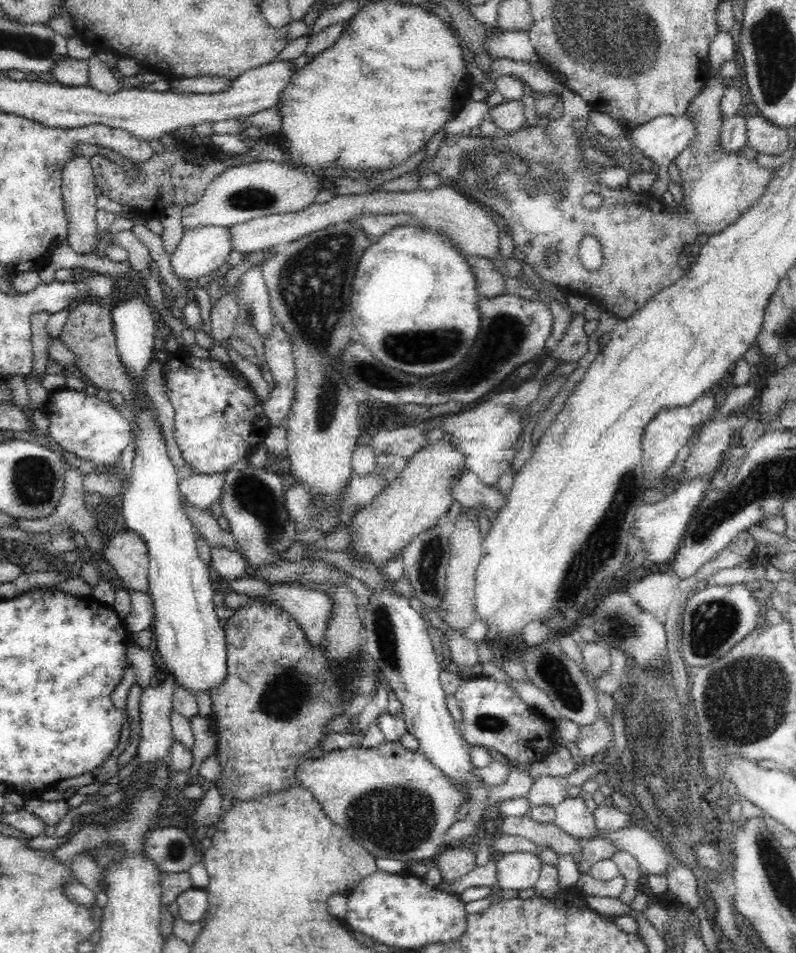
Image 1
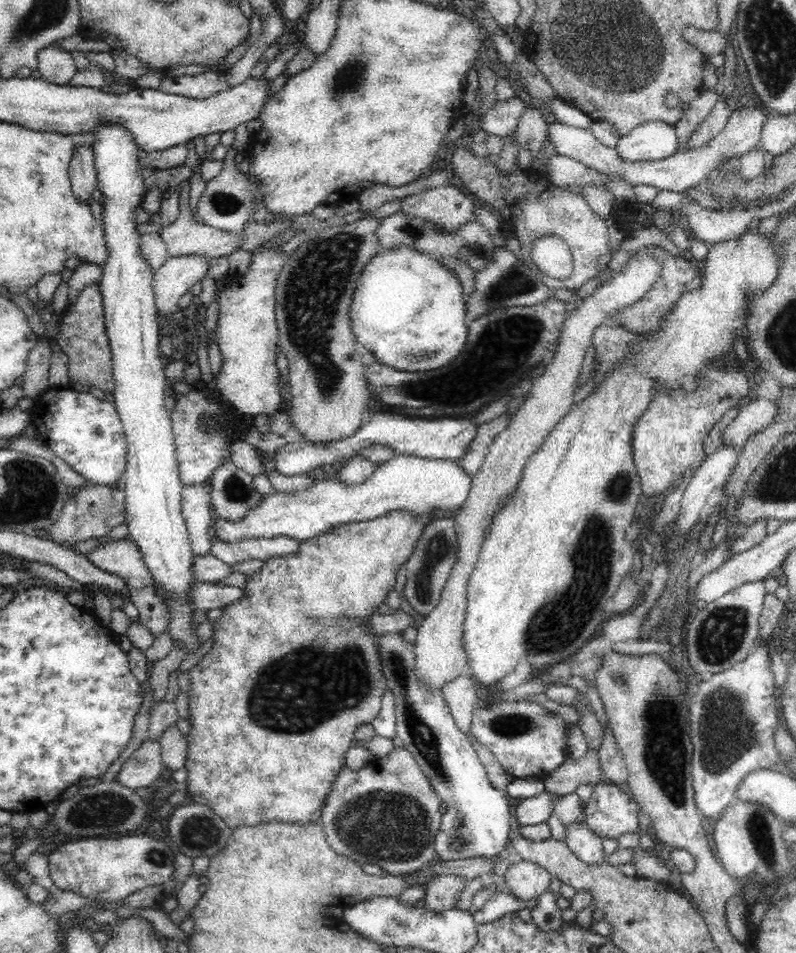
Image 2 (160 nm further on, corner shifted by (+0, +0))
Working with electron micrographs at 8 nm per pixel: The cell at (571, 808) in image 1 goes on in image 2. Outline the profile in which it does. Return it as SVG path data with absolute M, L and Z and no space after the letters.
M586 823L567 826L564 841L574 856L588 867L599 867L604 863L610 865L605 859L602 840L586 827Z

